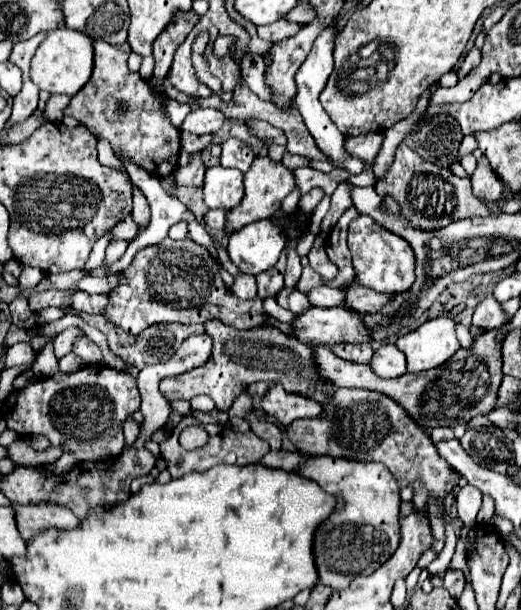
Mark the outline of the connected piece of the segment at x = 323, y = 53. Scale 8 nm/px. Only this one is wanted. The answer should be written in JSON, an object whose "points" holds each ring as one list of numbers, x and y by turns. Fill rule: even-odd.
{"points":[[332,21,332,23,318,35,318,39,314,41,314,47,312,47,310,55,306,57,306,61,304,61,302,67,298,69,298,73,296,73,296,87,298,87,298,91,296,91,294,103,296,103,296,107,300,109,308,131,310,131,312,137,316,139,316,145,328,155,330,163,334,163,334,165,340,167,340,169,350,171,352,175,358,175,358,173,362,171,362,159,358,159,358,157,348,157,348,155,344,153,344,135,336,129,336,125,332,125,330,117,324,113,324,109,322,109,322,105,320,105,320,101,318,101,318,95,322,93,322,89,324,89,324,85,326,85,326,81,328,81,332,69,334,69,334,61,332,61,332,51,334,51,334,27,336,27,336,21]]}

